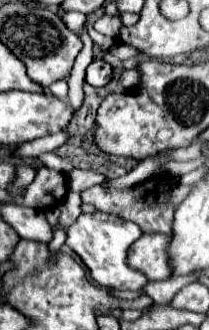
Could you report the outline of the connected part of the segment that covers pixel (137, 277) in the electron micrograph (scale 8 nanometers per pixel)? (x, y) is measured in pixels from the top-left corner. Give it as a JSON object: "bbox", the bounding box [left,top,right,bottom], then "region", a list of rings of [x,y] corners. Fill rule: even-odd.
{"bbox":[66,212,150,290],"region":[[[96,212],[96,214],[82,214],[68,228],[66,244],[80,256],[80,260],[90,270],[90,276],[98,286],[102,286],[106,290],[110,290],[110,288],[114,288],[114,290],[142,290],[150,280],[140,270],[134,270],[126,260],[130,246],[140,236],[142,236],[142,230],[138,228],[138,224],[122,220],[116,214]]]}

